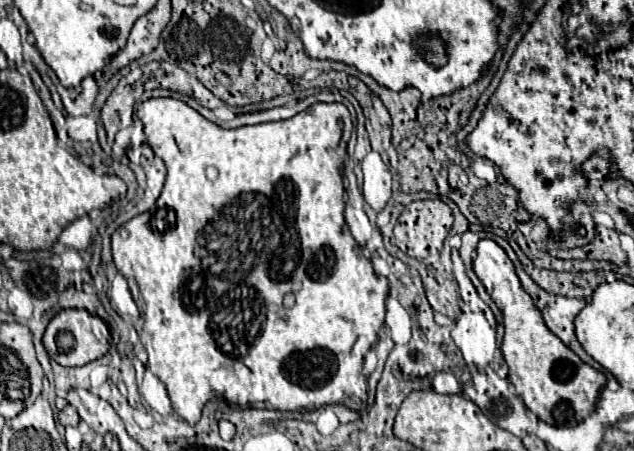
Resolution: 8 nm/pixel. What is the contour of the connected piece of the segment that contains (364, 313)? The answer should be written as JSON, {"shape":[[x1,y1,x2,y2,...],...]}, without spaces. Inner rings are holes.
{"shape":[[151,98,141,102,139,108,137,108,137,116,139,120,145,126,145,136,147,136,147,142,149,146,153,148,153,152,165,162,167,166,167,180,165,180,165,188,161,192,161,196,157,198,157,210,153,212,143,212,135,218,131,218,127,224,123,224,121,228,117,228,111,236,111,244,113,244,113,262,121,274,127,279,130,292,138,308,141,308,141,314,143,314,143,328,145,332,149,332,151,336,151,346,155,350,155,360,157,360,157,368,155,368,155,374,167,388,169,392,169,398,171,398,171,406,173,406,173,412,183,418,187,424,197,424,197,420,201,418,201,410,203,406,209,402,209,400,215,400,215,398,223,398,227,402,233,402,241,408,273,408,273,410,297,410,297,412,303,412,307,410,309,406,311,408,319,408,319,406,325,406,325,404,343,404,355,412,359,412,363,408,363,388,365,388,365,378,363,378,363,358,365,354,369,352,369,348,377,342,377,334,383,326,383,320,385,320,385,298,387,298,387,278,381,278,373,272,373,266,371,262,363,254,361,248,357,246,357,242,353,240,347,224,345,224,345,216,343,216,343,210,345,210,345,188,343,186,343,176,341,176,341,166,343,166,344,160,347,156,347,139,344,136,351,136,352,129,354,127,350,112,339,102,333,102,333,104,313,104,309,106,307,110,295,114,293,118,287,118,287,120,279,120,279,122,265,122,265,124,255,124,255,126,241,126,241,128,233,128,233,130,225,130,213,122,209,122,207,118,203,118,197,110,193,110,191,106,187,106,185,102,181,100,175,100,175,98],[287,294,293,294,295,296,295,304,293,308,285,308,283,306,283,300]]}

